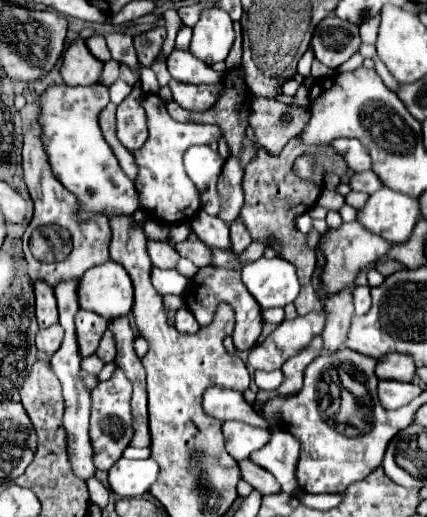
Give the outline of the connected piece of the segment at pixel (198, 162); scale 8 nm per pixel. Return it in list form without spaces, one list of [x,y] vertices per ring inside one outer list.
[[[192,146],[184,156],[184,166],[188,176],[194,180],[194,184],[200,188],[204,200],[202,210],[208,214],[220,212],[220,200],[216,198],[216,180],[220,176],[220,168],[224,164],[224,158],[210,150],[210,146]]]

